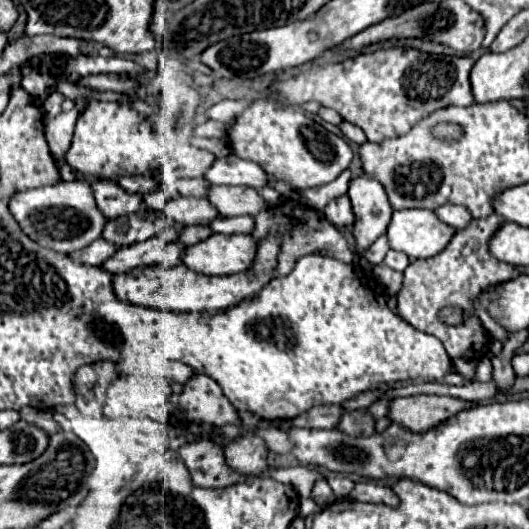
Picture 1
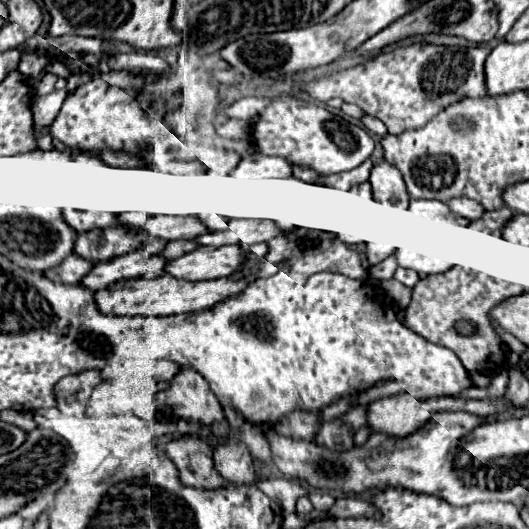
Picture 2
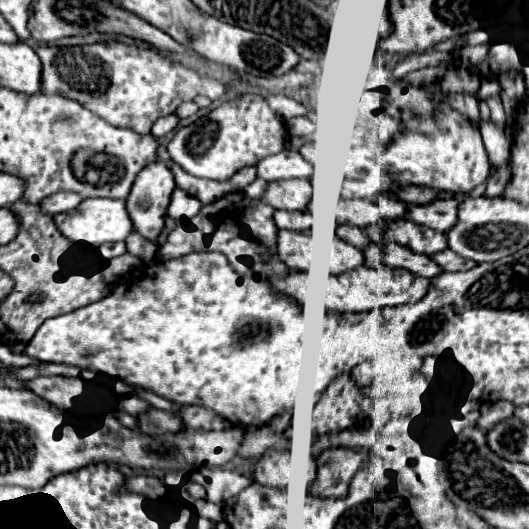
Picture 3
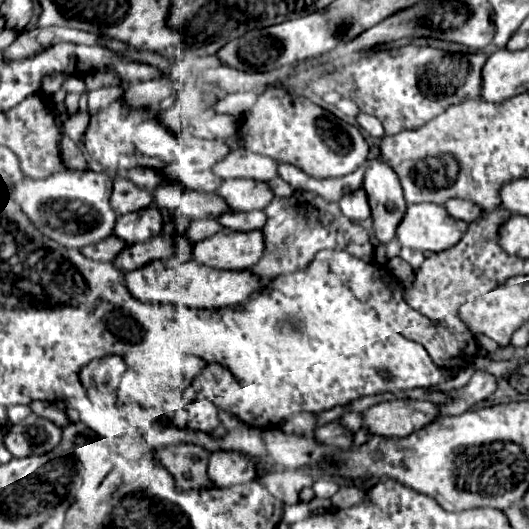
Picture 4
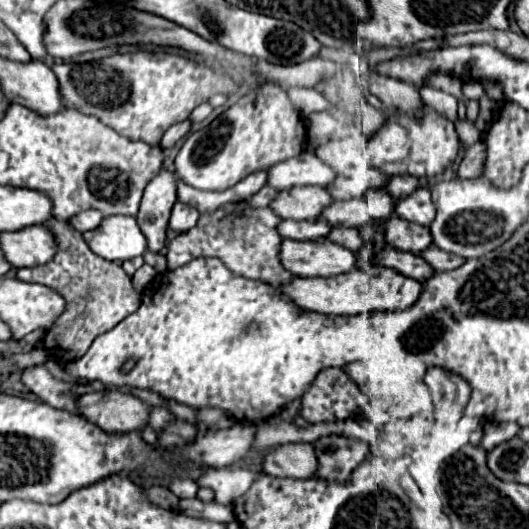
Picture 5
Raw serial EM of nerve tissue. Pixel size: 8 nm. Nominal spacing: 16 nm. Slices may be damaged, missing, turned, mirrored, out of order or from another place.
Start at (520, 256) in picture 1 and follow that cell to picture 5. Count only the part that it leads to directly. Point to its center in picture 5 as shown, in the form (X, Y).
(33, 247)

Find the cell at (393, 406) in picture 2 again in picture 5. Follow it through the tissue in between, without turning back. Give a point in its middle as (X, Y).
(113, 411)

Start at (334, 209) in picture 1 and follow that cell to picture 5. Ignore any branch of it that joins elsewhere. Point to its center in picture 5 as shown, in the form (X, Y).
(184, 218)

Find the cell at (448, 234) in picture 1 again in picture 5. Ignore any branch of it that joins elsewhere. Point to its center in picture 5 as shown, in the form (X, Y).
(120, 239)

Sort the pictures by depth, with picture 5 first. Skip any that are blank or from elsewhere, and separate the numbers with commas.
5, 4, 3, 2, 1

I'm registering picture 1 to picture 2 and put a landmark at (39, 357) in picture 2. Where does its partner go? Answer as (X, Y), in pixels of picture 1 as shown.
(52, 341)

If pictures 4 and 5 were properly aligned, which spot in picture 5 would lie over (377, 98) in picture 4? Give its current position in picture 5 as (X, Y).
(173, 104)

